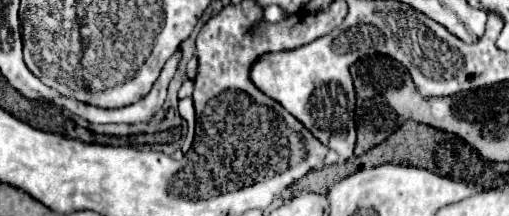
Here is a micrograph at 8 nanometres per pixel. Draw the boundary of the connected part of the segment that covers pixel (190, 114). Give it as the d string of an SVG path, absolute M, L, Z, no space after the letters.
M190 97L180 99L180 103L178 103L178 111L180 111L182 119L186 119L188 126L188 132L181 148L182 152L186 153L192 147L196 128L196 112L194 105L192 105L192 99L190 99Z

